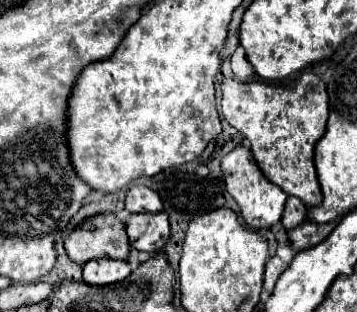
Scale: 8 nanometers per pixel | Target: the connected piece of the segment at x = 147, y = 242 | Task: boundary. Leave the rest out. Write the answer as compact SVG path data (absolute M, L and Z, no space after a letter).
M166 212L158 214L130 214L126 220L126 234L130 246L142 252L158 252L170 238L170 224Z

